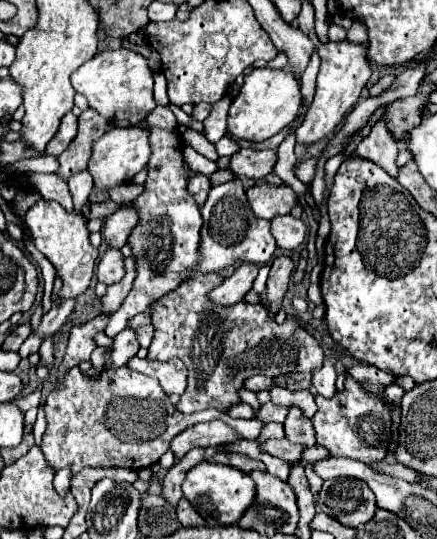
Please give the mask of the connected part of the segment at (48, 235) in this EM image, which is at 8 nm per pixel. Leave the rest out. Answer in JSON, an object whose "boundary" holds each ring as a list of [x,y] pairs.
{"boundary":[[[41,198],[37,204],[33,204],[27,214],[25,222],[31,230],[31,238],[37,246],[37,250],[49,258],[49,262],[55,266],[59,278],[63,280],[63,288],[59,290],[59,302],[79,296],[89,288],[93,270],[95,270],[95,260],[97,260],[97,248],[91,246],[89,242],[89,232],[87,232],[87,218],[81,214],[69,214],[63,210],[63,206],[55,200],[45,200]]]}

